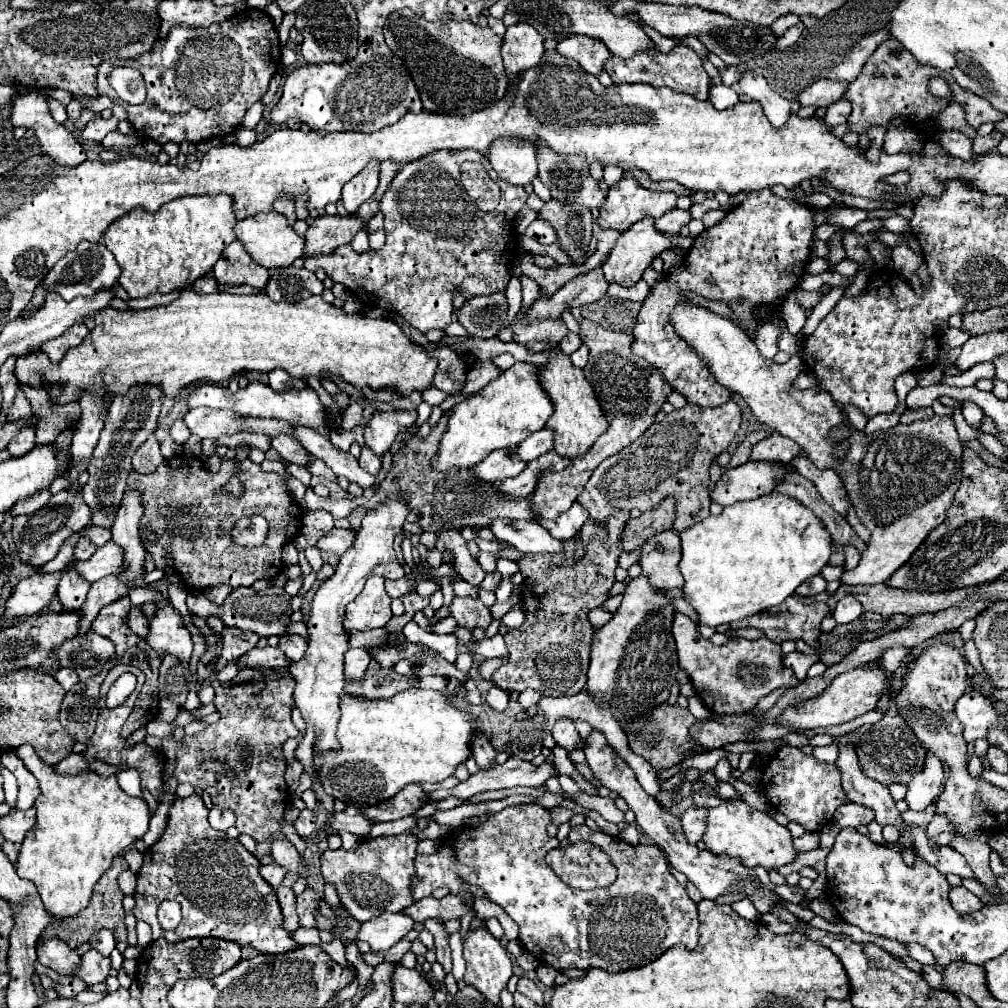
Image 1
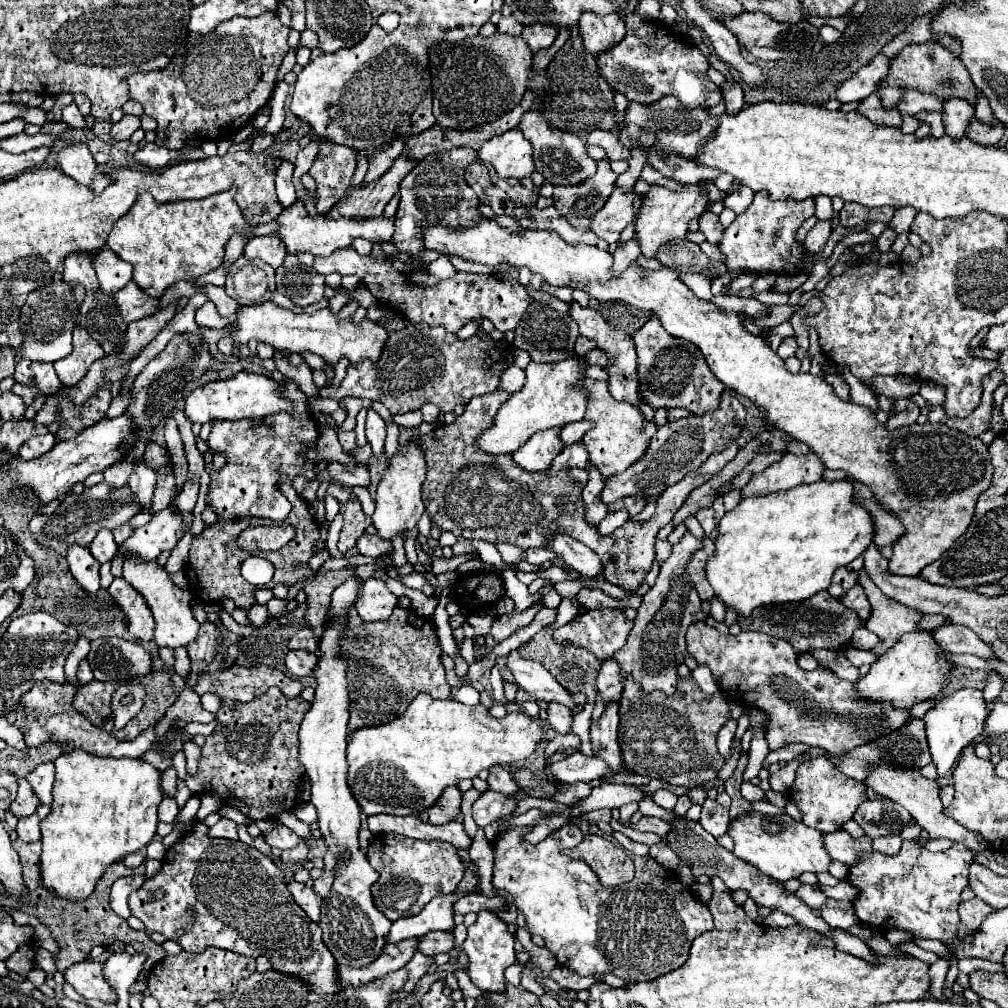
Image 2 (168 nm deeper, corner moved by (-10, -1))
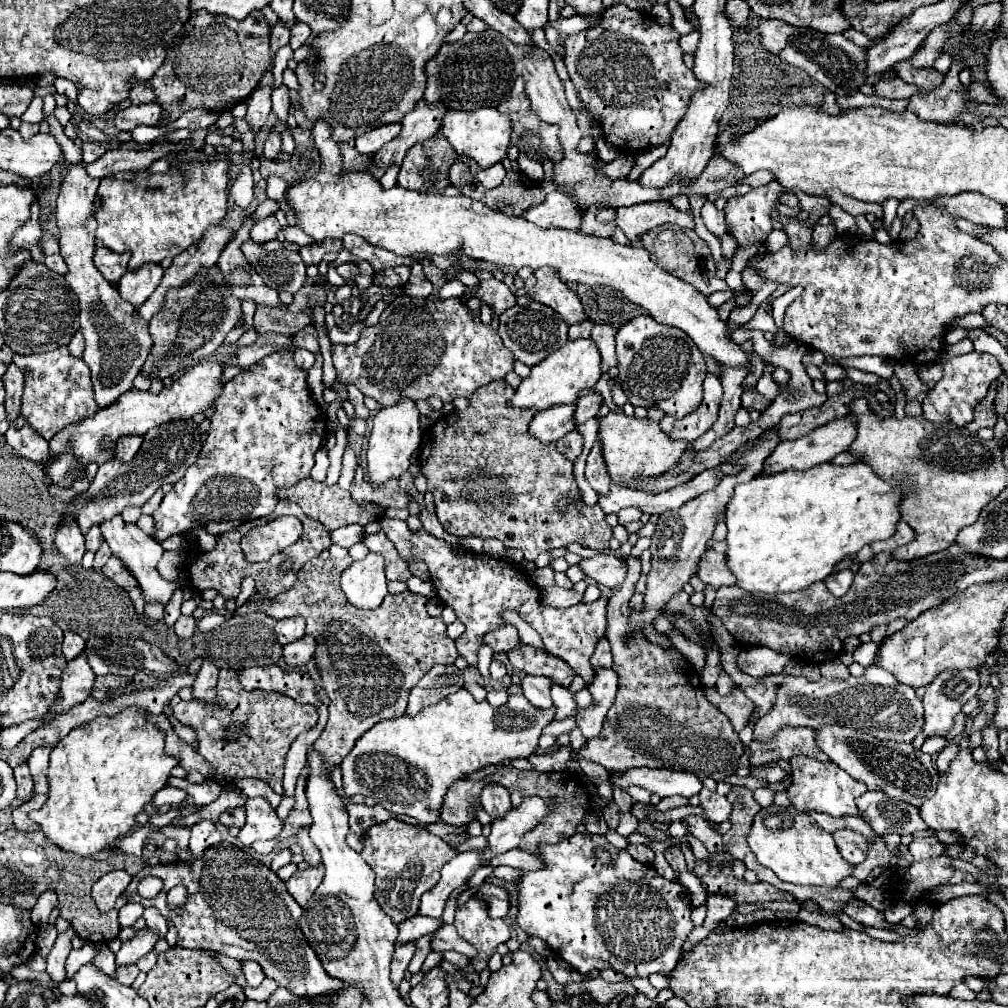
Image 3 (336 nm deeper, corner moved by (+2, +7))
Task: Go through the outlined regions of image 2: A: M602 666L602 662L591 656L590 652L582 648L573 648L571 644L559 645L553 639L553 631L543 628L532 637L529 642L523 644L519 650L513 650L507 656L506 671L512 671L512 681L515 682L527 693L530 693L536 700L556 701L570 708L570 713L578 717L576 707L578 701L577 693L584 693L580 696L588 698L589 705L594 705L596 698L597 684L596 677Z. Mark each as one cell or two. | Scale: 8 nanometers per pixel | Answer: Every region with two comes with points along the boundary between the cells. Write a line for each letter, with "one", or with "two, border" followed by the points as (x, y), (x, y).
A: two, border (519, 650), (519, 654), (522, 657), (536, 660), (540, 663), (574, 696)

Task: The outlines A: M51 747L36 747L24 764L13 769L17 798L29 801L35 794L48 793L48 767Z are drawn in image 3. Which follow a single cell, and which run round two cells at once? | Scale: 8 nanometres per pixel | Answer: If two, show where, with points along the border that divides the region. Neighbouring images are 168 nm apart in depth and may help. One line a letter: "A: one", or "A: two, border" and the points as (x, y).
A: two, border (25, 763), (31, 774), (32, 790), (35, 793)

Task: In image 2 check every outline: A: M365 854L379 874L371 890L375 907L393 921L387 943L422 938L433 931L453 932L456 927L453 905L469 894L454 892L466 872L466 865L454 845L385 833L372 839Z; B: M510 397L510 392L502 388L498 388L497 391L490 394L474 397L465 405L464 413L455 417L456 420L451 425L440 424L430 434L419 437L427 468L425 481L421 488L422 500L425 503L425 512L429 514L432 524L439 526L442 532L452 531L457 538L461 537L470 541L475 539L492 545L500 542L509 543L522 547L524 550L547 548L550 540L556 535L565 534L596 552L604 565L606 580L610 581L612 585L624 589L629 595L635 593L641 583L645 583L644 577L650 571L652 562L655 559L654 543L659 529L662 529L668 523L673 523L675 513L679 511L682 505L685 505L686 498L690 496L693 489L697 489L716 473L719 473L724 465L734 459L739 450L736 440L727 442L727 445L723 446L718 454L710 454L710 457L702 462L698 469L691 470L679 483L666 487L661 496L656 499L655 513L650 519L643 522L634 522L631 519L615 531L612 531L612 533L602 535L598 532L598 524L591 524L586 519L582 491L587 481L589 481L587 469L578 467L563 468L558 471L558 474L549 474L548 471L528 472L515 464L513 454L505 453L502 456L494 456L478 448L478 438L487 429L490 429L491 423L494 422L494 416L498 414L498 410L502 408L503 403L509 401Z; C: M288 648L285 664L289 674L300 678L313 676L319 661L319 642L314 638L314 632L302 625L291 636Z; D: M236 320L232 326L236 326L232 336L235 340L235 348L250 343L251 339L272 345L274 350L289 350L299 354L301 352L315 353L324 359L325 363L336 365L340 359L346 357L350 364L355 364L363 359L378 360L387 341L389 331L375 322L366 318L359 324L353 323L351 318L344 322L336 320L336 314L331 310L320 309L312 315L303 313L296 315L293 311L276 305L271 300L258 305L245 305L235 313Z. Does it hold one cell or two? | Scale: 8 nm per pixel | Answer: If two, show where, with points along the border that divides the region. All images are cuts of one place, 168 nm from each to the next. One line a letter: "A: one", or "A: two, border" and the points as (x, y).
A: two, border (453, 892), (438, 893), (418, 912), (393, 921)
B: one
C: two, border (289, 650), (304, 648), (317, 652)
D: one

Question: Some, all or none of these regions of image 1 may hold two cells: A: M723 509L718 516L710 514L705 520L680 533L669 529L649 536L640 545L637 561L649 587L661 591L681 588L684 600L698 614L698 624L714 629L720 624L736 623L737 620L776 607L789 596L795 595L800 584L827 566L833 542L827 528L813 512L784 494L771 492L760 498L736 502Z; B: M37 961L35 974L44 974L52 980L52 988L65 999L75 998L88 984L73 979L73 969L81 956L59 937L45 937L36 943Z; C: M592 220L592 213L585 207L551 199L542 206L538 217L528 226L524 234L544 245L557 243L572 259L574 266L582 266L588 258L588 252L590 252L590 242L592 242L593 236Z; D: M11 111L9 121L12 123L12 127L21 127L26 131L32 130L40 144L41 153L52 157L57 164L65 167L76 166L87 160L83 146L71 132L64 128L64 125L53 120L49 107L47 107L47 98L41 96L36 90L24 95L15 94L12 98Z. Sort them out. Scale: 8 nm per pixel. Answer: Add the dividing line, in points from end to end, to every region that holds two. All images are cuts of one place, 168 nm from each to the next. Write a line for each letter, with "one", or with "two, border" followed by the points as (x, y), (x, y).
A: two, border (679, 533), (680, 559), (678, 570), (683, 582), (681, 587)
B: two, border (36, 961), (46, 967), (50, 967), (59, 974), (71, 977)
C: two, border (537, 218), (545, 219), (550, 224), (555, 231), (557, 243)
D: one

